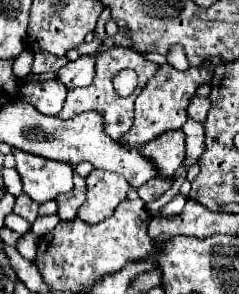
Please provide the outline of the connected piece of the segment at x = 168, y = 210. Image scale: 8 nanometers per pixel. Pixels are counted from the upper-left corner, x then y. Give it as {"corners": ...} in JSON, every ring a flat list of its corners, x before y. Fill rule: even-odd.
{"corners":[[177,194,173,200,162,208,158,216,170,217,175,216,175,214,181,214,181,210,183,210,185,202,187,202,187,198,183,198,181,194]]}

